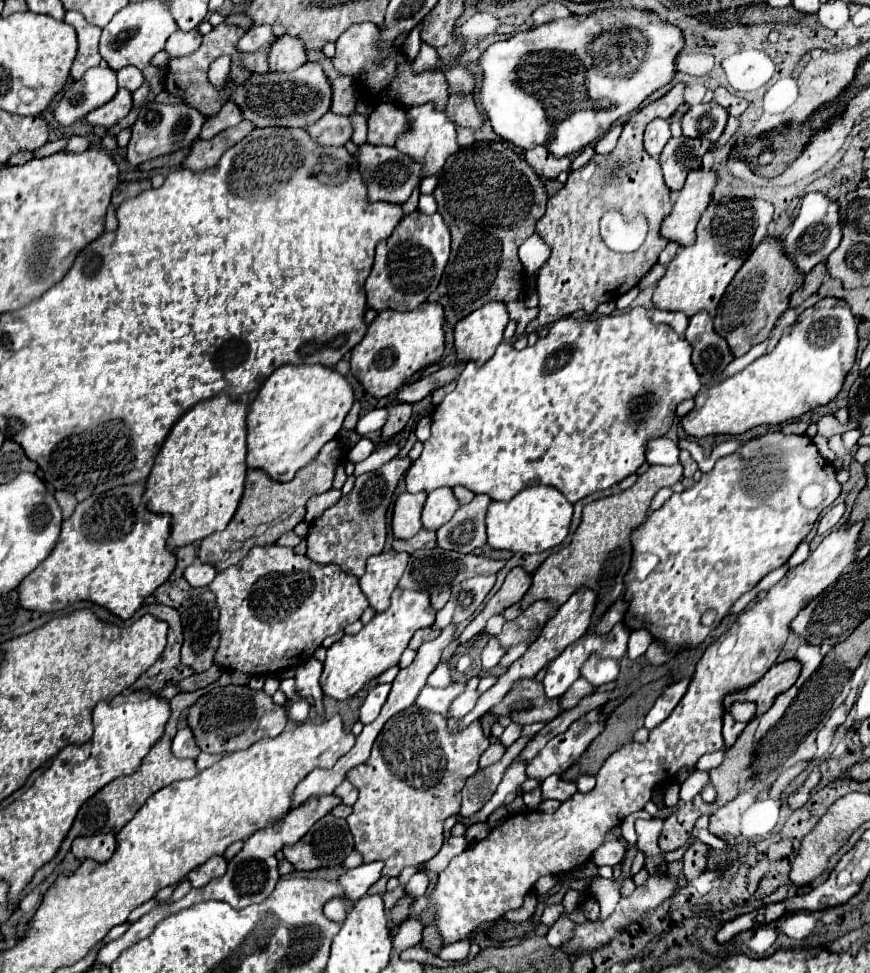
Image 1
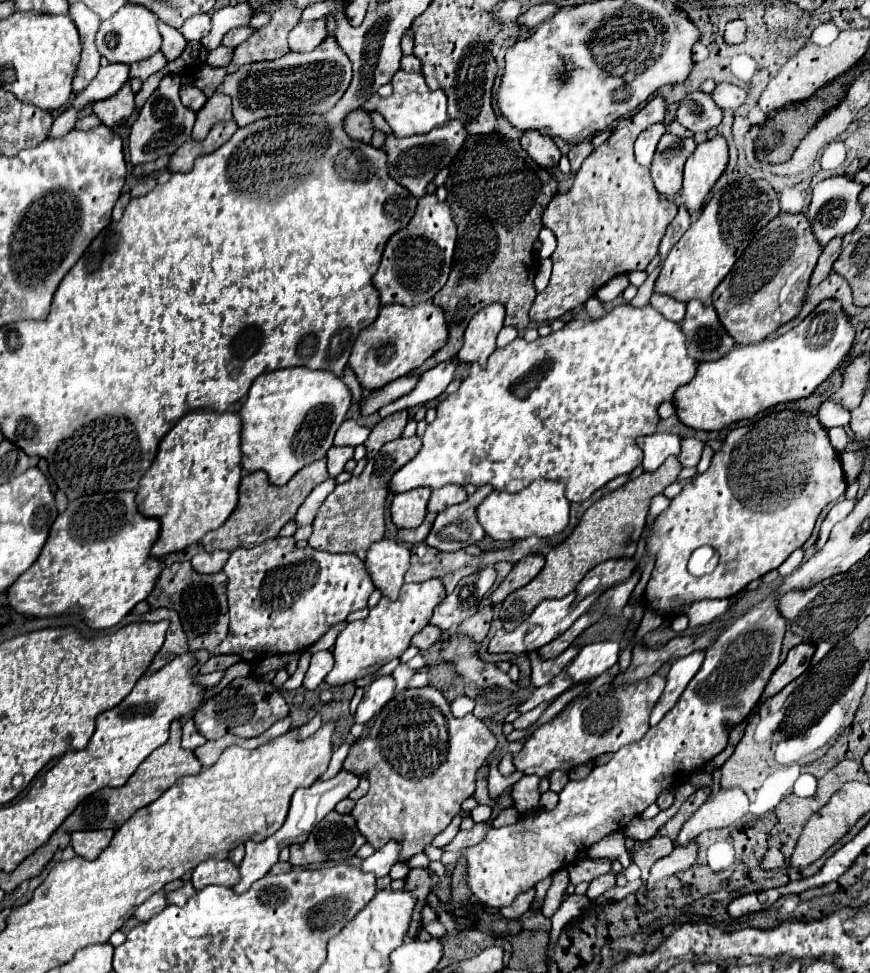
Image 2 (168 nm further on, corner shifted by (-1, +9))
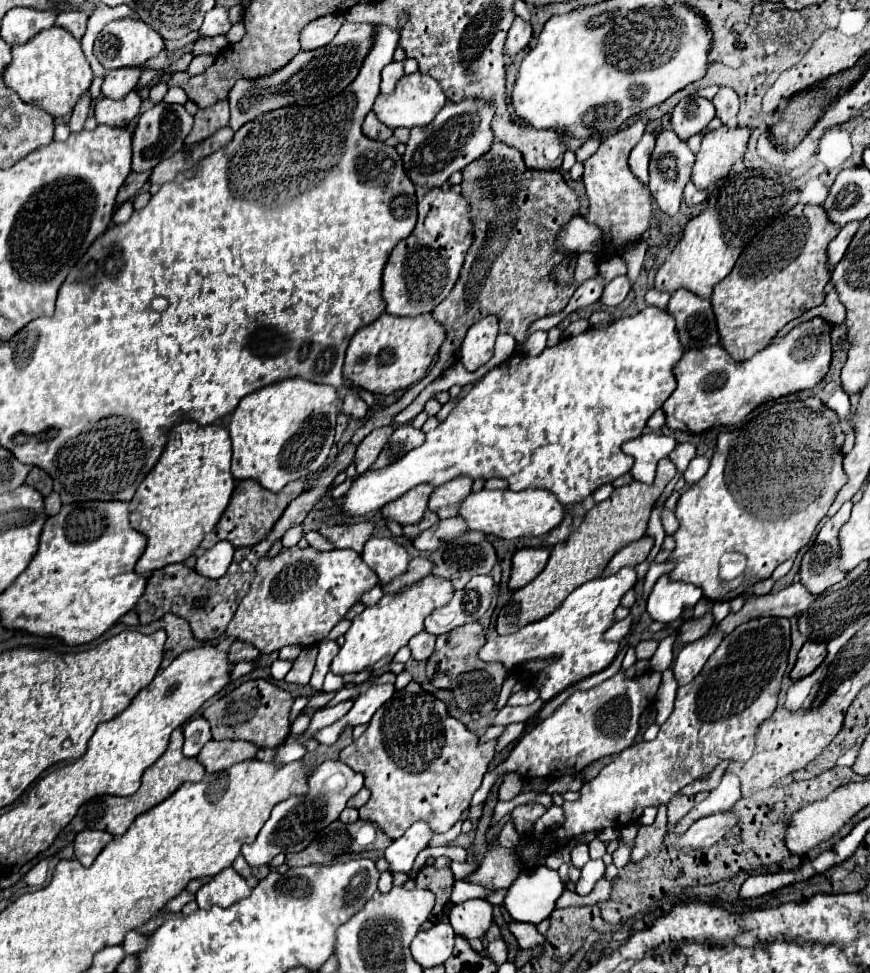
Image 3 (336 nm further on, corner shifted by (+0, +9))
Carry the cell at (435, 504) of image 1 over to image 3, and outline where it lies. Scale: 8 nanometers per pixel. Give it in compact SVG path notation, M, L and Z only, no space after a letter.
M455 478L455 480L435 488L429 498L429 510L437 512L439 518L457 516L461 502L471 492L471 484L473 484L471 478Z

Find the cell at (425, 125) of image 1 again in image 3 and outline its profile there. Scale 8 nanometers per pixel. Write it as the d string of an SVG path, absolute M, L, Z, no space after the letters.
M413 72L413 74L405 74L399 80L399 84L391 96L379 94L379 98L373 104L373 112L389 128L399 128L399 126L423 128L435 118L435 114L445 106L445 102L447 102L447 98L445 98L439 82L435 82L431 76L423 76L419 72Z

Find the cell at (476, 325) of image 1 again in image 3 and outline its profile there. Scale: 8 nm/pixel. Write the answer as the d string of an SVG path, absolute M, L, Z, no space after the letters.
M491 314L475 322L469 328L463 346L461 346L461 362L469 372L475 372L493 356L493 344L497 338L497 318Z

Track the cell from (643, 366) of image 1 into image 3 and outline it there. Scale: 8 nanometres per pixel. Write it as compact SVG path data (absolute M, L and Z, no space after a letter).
M647 306L635 316L617 318L607 328L589 328L579 336L563 338L559 344L545 348L539 356L513 354L473 384L471 390L457 400L451 414L439 422L435 430L425 434L421 446L387 468L357 476L345 494L343 512L361 516L383 508L419 484L441 486L459 476L469 476L473 480L503 478L509 482L511 490L543 488L553 492L563 506L583 502L599 486L631 470L633 458L623 454L621 444L641 436L651 414L659 410L675 390L677 380L673 368L681 356L683 346L677 338L675 320L655 306Z

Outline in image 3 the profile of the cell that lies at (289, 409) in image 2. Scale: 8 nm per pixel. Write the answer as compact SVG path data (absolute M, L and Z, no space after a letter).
M293 376L247 394L231 416L233 440L231 472L237 480L253 478L267 490L281 490L287 482L317 472L333 446L335 418L343 406L333 386Z

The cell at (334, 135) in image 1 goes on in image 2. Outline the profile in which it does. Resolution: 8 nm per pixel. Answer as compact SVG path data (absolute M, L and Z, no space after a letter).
M360 108L360 110L352 112L352 114L348 114L348 118L346 118L346 132L354 140L362 140L362 142L370 144L372 142L372 132L374 132L370 112Z

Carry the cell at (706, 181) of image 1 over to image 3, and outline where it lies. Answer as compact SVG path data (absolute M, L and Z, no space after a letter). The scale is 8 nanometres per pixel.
M721 126L703 136L691 174L691 182L697 190L707 190L711 184L727 176L731 166L743 158L749 134L749 128Z

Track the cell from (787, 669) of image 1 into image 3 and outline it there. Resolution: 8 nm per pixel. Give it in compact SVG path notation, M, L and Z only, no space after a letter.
M807 642L807 644L801 648L799 656L797 656L797 662L795 662L789 678L791 678L793 682L805 678L807 674L811 674L811 672L825 660L825 656L827 656L825 642Z

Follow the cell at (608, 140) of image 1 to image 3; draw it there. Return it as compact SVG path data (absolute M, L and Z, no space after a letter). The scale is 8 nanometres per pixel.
M591 138L591 140L587 140L575 154L577 154L577 160L579 162L585 162L591 154L595 154L597 152L597 148L599 148L599 144L601 144L601 140L595 140L595 138Z

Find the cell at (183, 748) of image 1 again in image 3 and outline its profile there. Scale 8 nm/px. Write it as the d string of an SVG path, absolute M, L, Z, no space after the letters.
M201 716L191 718L185 726L185 744L183 744L183 754L185 756L197 756L199 750L203 748L203 744L207 744L211 740L211 732L209 732L209 722Z

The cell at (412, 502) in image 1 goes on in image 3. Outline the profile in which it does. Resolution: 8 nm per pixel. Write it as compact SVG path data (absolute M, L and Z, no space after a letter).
M431 484L415 486L413 490L409 490L407 494L399 496L391 504L385 504L381 508L381 512L383 512L383 516L387 520L399 522L401 526L405 526L405 524L417 524L423 518L425 510L427 510L427 502L429 502L431 492L433 492Z

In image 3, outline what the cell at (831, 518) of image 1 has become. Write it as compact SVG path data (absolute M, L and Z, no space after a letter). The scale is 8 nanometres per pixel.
M845 502L839 512L823 524L819 530L815 544L811 550L805 552L801 562L801 582L811 590L813 594L821 594L829 586L841 582L845 578L845 572L837 568L837 554L839 554L839 542L837 532L839 528L849 520L851 514L851 502Z

